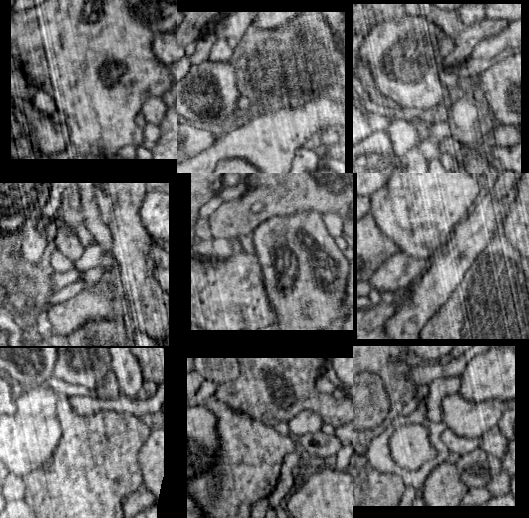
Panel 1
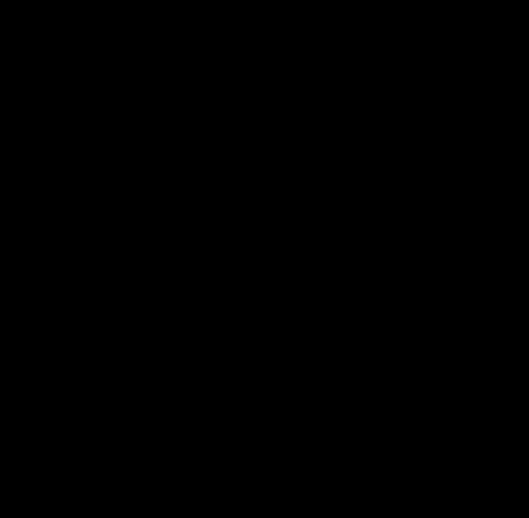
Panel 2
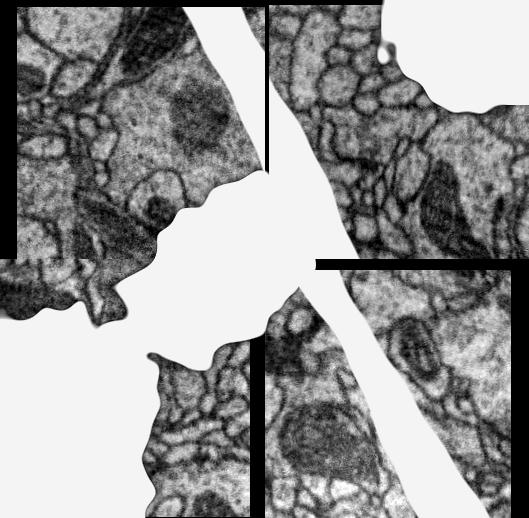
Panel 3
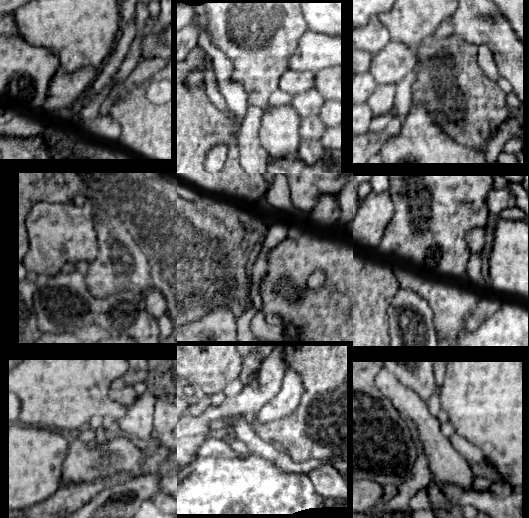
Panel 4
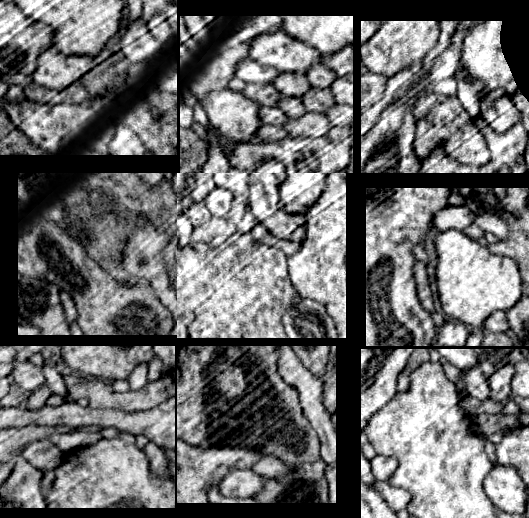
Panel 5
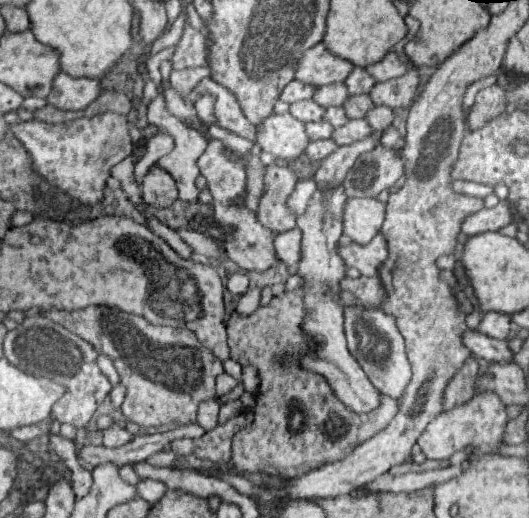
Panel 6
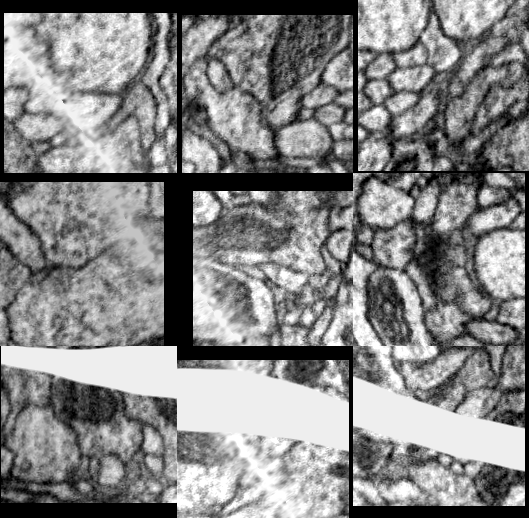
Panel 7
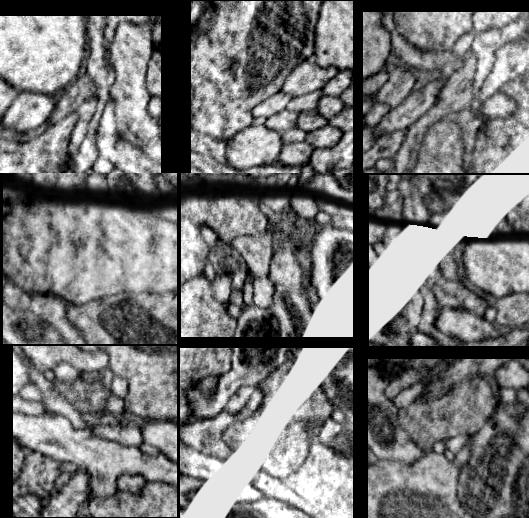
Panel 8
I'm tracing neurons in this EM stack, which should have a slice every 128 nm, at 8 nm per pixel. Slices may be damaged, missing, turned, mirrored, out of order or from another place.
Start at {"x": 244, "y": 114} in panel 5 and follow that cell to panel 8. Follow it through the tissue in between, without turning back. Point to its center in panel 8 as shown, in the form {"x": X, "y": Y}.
{"x": 253, "y": 146}

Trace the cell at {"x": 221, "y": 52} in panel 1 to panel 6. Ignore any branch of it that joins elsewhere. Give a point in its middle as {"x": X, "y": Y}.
{"x": 109, "y": 490}

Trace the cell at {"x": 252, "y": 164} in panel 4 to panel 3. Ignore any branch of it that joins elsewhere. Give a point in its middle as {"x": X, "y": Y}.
{"x": 318, "y": 34}

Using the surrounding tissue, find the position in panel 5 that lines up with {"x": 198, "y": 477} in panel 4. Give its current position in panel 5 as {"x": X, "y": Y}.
{"x": 102, "y": 461}

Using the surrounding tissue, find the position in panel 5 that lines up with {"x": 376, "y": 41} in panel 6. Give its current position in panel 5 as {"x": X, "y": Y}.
{"x": 331, "y": 32}

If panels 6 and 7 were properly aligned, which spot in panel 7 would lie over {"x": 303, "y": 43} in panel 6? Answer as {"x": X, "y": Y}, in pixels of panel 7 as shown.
{"x": 335, "y": 50}

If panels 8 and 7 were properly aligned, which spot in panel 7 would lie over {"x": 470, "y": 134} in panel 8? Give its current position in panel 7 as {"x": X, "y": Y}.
{"x": 511, "y": 112}

